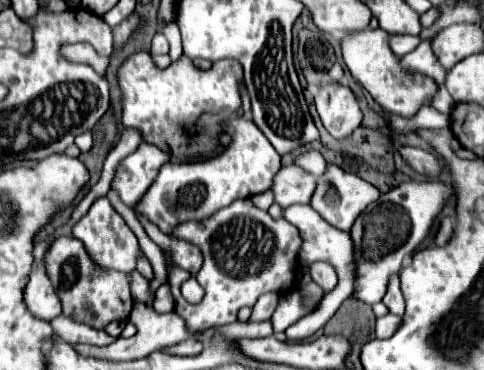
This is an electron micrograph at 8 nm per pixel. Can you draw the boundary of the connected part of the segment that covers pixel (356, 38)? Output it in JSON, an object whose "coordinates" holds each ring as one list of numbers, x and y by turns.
{"coordinates":[[362,29,362,31,348,33,342,39,344,63,350,69,354,81,358,81,378,105,402,117,412,117,420,109,420,101,424,101,428,93,436,93,436,83,426,75,416,77,416,83,400,81,400,63,398,57,390,51,388,37,390,35,382,29]]}

